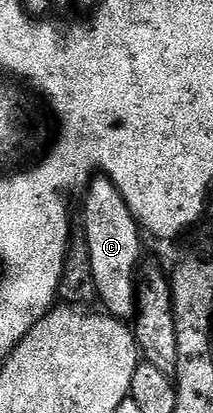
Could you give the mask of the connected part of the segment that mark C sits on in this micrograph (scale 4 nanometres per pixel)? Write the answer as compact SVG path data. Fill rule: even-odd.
M96 175L82 194L83 200L83 237L85 248L90 252L93 269L93 282L96 283L98 300L102 308L112 317L131 319L135 315L135 282L139 266L144 260L144 234L135 220L129 203L117 191L108 177Z

